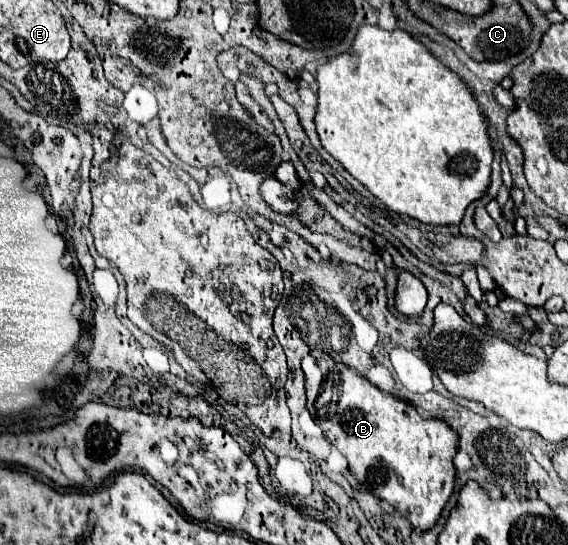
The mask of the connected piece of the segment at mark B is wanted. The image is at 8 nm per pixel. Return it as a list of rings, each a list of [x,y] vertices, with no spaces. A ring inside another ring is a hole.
[[[305,357],[303,373],[307,409],[331,445],[343,453],[355,479],[377,499],[399,509],[415,529],[431,529],[455,485],[453,455],[459,439],[455,431],[449,431],[439,419],[423,419],[415,407],[409,415],[407,401],[377,389],[365,377],[329,357]]]

